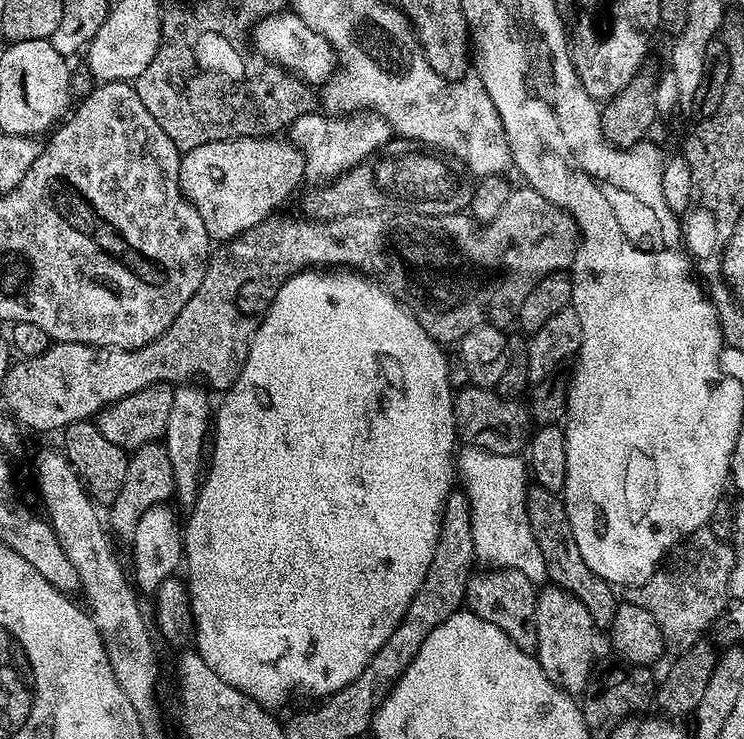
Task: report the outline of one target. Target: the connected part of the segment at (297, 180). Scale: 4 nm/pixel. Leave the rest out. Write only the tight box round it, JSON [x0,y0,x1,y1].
[180,138,306,242]

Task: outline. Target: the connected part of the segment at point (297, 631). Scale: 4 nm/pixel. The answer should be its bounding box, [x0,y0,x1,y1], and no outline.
[182,270,458,706]

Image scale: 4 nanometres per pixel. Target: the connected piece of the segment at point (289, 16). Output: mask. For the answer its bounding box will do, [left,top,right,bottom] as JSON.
[250,10,334,86]

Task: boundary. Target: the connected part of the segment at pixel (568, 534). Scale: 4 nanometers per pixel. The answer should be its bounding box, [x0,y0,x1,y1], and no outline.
[524,483,618,622]

